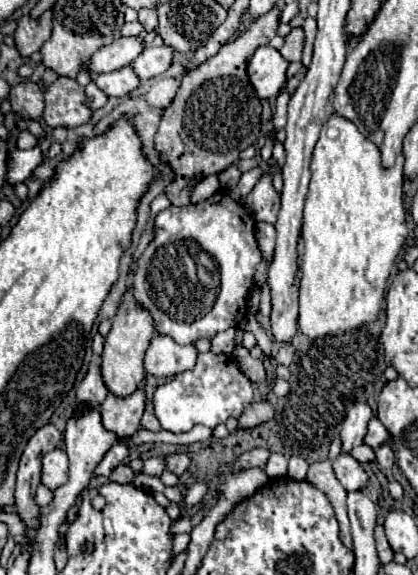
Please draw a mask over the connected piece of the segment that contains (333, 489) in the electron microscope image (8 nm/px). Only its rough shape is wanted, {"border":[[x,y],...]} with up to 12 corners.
{"border":[[340,439],[328,459],[310,465],[306,481],[328,495],[340,521],[340,539],[354,551],[346,515],[346,489],[332,461],[342,453]]}

